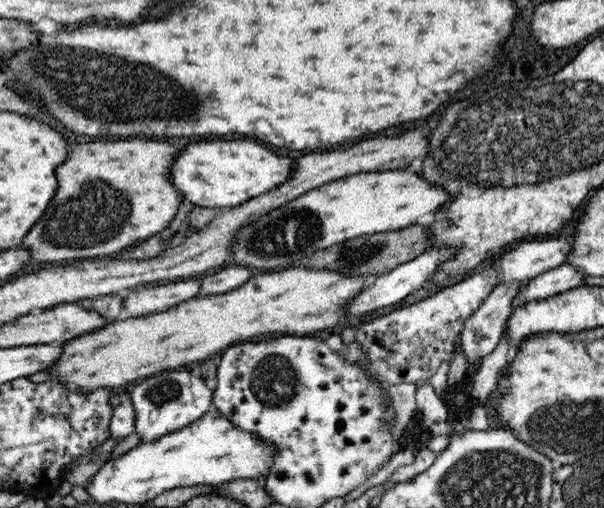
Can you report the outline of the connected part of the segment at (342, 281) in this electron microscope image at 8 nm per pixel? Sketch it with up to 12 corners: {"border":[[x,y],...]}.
{"border":[[288,267],[62,344],[80,392],[348,321],[364,276]]}

